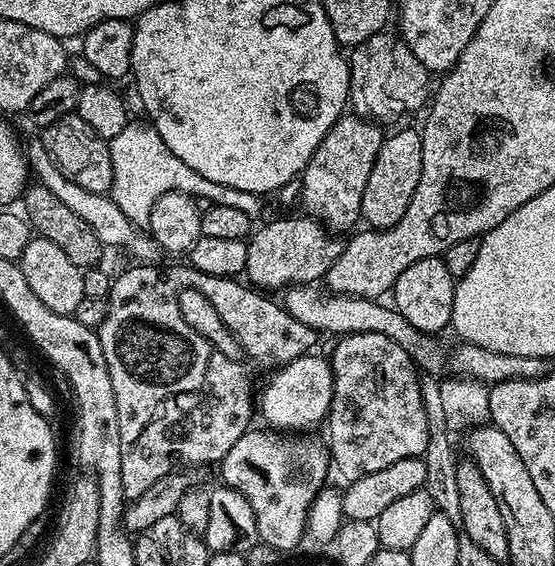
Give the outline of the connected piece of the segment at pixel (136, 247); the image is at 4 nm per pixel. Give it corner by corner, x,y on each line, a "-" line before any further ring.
34,138
34,141
29,145
28,143
24,148
26,154
26,162
31,173
34,172
37,183
42,184
48,190
52,190
52,194
56,194
56,198
60,198
60,202
64,202
64,206
69,206
74,213
76,213
81,220
88,222
88,226
92,226
92,230
96,230
96,238
100,238
100,242
107,249
110,248
127,248
132,255
135,256
135,261
138,262
154,262
157,256
160,256
160,249
153,240
150,239
149,235
139,225
135,224
134,221
129,220
124,214
124,210
120,210
120,206
116,206
116,202
111,200
109,195
101,196
100,194
92,194
92,190
84,190
84,186
76,186
76,182
72,182
72,178
64,178
64,174
60,174
58,167
52,162
52,158
48,158
48,150
44,150
41,139

